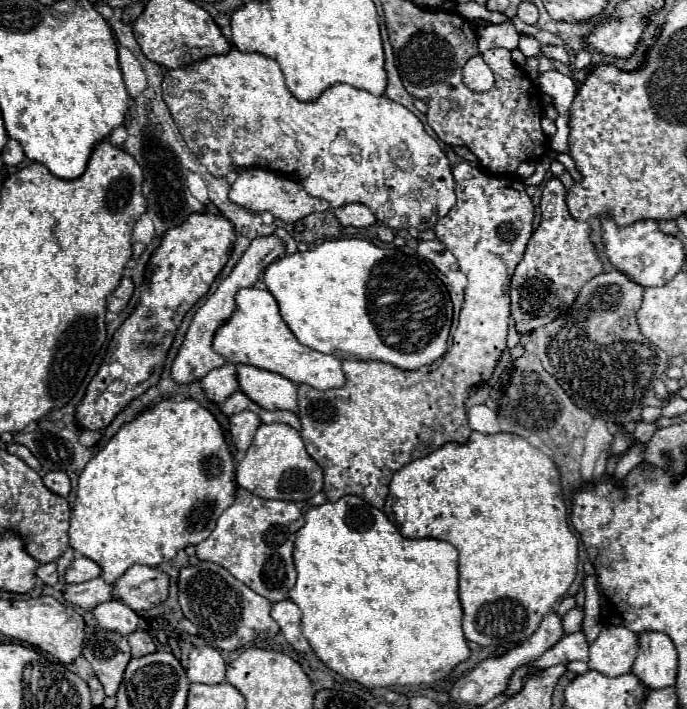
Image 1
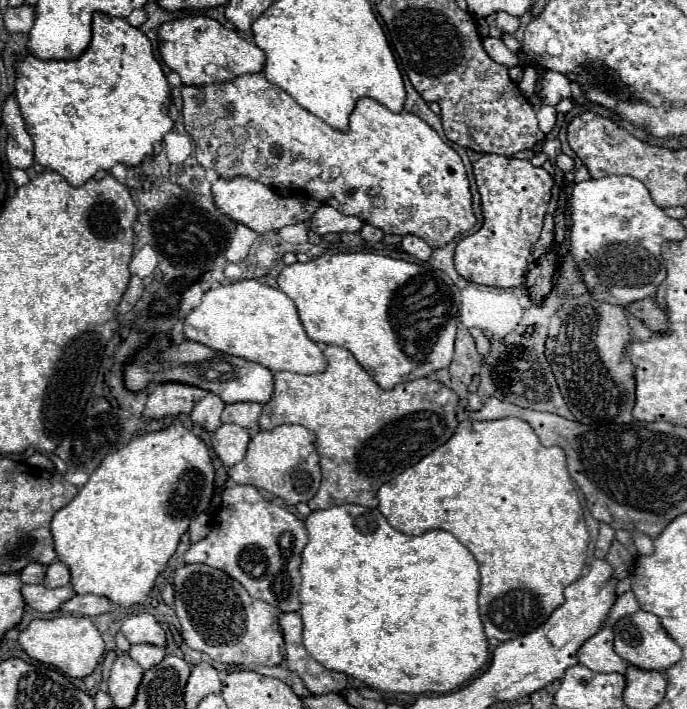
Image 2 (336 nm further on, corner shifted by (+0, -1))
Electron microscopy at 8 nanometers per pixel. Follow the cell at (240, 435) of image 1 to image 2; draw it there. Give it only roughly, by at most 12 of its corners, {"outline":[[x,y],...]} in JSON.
{"outline":[[235,423],[221,425],[213,449],[225,467],[245,457],[249,431]]}

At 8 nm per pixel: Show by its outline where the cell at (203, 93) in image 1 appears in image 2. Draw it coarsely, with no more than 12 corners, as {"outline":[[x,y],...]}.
{"outline":[[263,73],[183,87],[203,169],[443,247],[461,157],[357,101],[337,131]]}

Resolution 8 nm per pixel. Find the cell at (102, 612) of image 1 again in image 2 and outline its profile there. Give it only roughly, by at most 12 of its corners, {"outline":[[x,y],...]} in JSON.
{"outline":[[149,613],[127,617],[121,633],[131,645],[165,647],[165,631]]}

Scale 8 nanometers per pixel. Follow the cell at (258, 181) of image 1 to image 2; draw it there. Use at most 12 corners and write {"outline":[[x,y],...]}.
{"outline":[[249,177],[217,179],[215,205],[255,233],[313,217],[321,201],[281,197]]}

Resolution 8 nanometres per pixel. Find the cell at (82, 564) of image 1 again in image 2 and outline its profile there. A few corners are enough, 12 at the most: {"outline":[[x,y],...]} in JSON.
{"outline":[[57,561],[47,567],[45,587],[63,587],[71,583],[71,571]]}

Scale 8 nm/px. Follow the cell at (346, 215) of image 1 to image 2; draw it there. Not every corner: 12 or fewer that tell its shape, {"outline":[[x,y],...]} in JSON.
{"outline":[[329,205],[311,217],[319,235],[353,233],[363,227],[357,217],[347,217]]}

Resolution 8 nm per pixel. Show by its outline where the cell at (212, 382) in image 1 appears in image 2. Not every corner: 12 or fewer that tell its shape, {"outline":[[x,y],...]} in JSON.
{"outline":[[207,393],[191,411],[195,425],[221,427],[225,403]]}

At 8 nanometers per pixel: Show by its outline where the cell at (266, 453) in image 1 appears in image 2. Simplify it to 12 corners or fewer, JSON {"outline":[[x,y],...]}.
{"outline":[[257,431],[229,469],[287,505],[321,483],[315,433]]}

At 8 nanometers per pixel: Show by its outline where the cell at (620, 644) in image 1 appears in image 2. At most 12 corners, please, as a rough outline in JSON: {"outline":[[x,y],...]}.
{"outline":[[613,631],[587,639],[579,663],[597,673],[625,673],[613,651]]}

